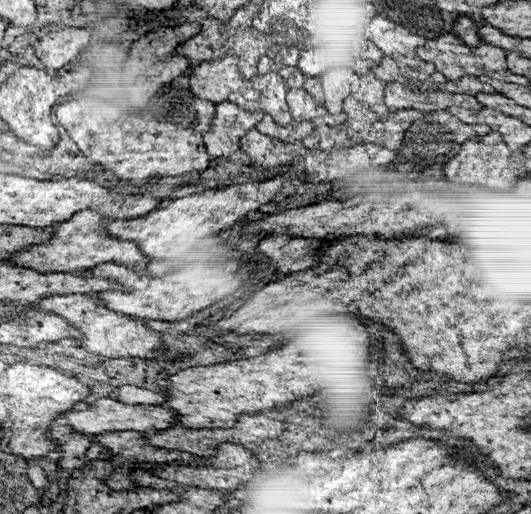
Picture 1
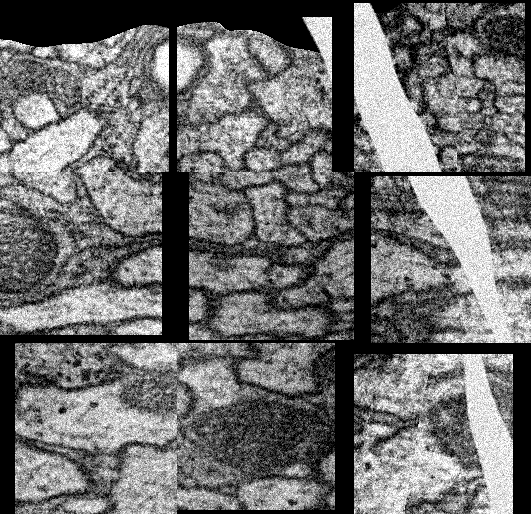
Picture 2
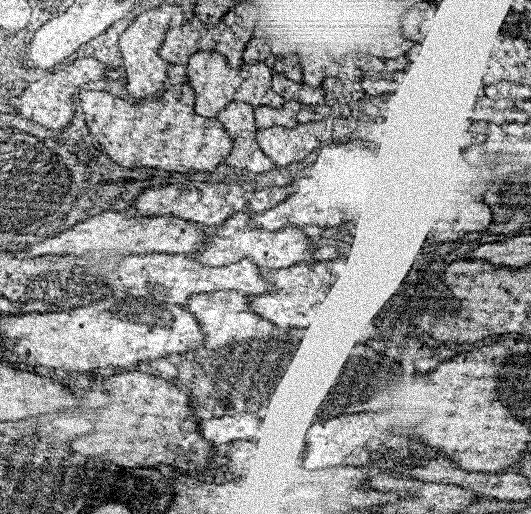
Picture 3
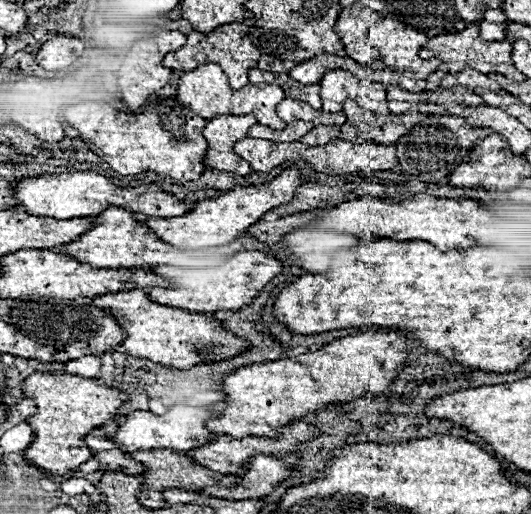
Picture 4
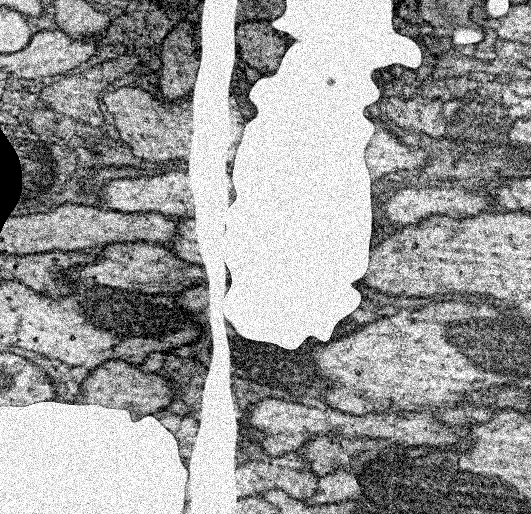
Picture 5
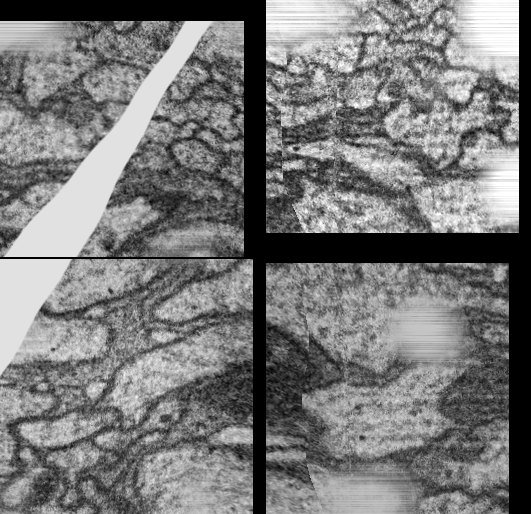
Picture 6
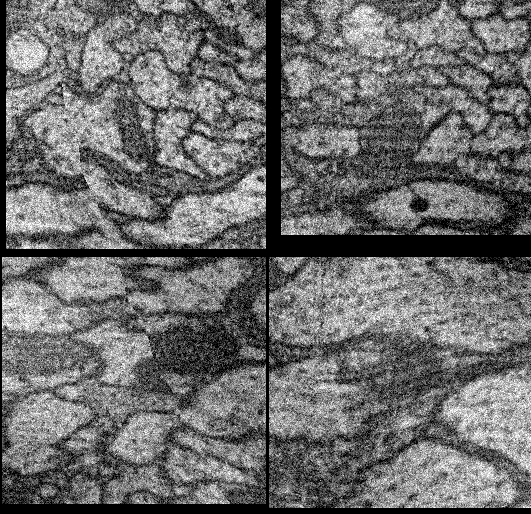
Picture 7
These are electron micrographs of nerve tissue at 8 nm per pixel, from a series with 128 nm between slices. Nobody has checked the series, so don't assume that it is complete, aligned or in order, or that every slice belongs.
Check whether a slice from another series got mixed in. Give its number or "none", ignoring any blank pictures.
none

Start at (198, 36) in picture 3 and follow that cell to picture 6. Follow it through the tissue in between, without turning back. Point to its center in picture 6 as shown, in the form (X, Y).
(138, 50)

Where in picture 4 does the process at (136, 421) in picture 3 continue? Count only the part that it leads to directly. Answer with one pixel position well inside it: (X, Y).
(67, 408)

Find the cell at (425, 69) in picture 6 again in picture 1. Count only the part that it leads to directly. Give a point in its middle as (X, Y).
(516, 132)

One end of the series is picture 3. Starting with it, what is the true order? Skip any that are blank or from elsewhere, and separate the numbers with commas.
3, 2, 5, 7, 4, 1, 6

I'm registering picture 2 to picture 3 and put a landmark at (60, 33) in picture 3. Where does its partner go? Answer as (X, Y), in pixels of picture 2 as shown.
(80, 131)

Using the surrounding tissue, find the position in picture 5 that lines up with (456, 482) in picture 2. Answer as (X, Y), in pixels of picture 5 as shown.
(493, 401)

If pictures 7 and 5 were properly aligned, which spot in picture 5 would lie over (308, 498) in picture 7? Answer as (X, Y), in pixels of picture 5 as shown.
(394, 441)

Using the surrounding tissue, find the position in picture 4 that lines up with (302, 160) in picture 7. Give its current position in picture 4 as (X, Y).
(335, 170)

